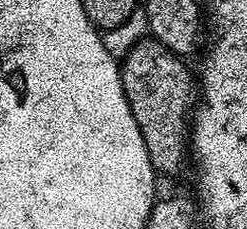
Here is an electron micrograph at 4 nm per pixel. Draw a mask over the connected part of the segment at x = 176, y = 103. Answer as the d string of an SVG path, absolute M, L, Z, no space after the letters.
M152 37L138 40L119 63L123 93L127 97L127 105L131 105L131 117L135 117L139 133L143 133L147 157L151 157L151 165L158 176L173 175L187 163L187 144L191 139L191 112L195 107L195 75L185 68L185 63L186 60L182 56L176 55Z

